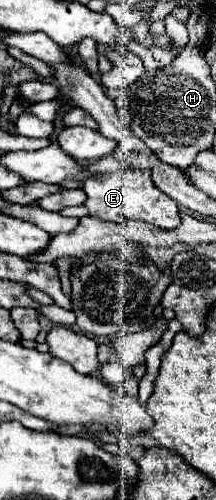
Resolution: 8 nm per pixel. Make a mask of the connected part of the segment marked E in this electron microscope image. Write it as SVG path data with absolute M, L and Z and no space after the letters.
M124 169L118 173L106 173L100 179L88 179L82 187L88 195L86 209L88 215L104 219L104 221L126 221L126 219L138 219L144 223L152 223L160 229L174 229L180 225L180 209L178 203L170 197L166 197L150 177L148 169Z

